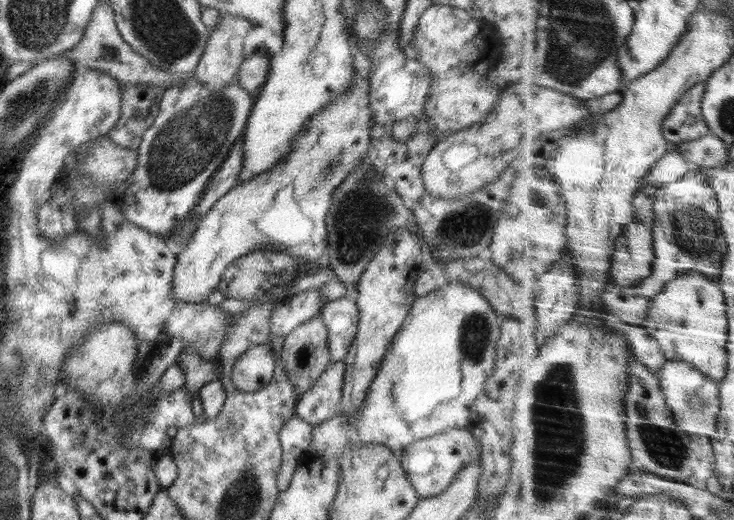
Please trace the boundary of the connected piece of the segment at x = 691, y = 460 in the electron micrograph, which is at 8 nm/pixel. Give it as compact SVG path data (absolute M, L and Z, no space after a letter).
M626 338L626 344L630 346L630 390L628 390L627 396L627 426L628 426L628 438L631 441L631 448L633 452L634 462L638 468L642 470L650 470L650 472L656 472L660 476L666 476L666 478L676 478L676 480L682 480L682 482L688 482L688 484L694 485L702 490L708 490L708 480L712 477L716 477L718 474L715 445L709 436L692 435L690 432L686 432L672 412L667 402L667 396L663 391L663 385L661 379L651 371L651 368L642 363L638 359L638 355L635 353L634 347L628 338Z

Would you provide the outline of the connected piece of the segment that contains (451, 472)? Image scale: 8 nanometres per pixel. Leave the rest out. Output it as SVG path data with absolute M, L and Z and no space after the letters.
M467 427L452 428L440 434L434 434L430 438L416 440L404 448L399 455L399 460L416 493L423 499L436 497L442 493L452 483L452 479L466 467L466 463L479 459L479 456L481 456L480 442Z

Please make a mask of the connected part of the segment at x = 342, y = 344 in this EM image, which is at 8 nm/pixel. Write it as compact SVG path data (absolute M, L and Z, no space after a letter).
M344 296L327 301L318 316L328 329L330 363L344 360L358 330L358 307Z

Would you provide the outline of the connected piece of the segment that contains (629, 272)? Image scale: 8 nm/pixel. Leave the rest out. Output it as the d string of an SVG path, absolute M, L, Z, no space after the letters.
M640 221L624 227L612 262L612 281L615 285L635 287L654 274L656 249L654 228Z

